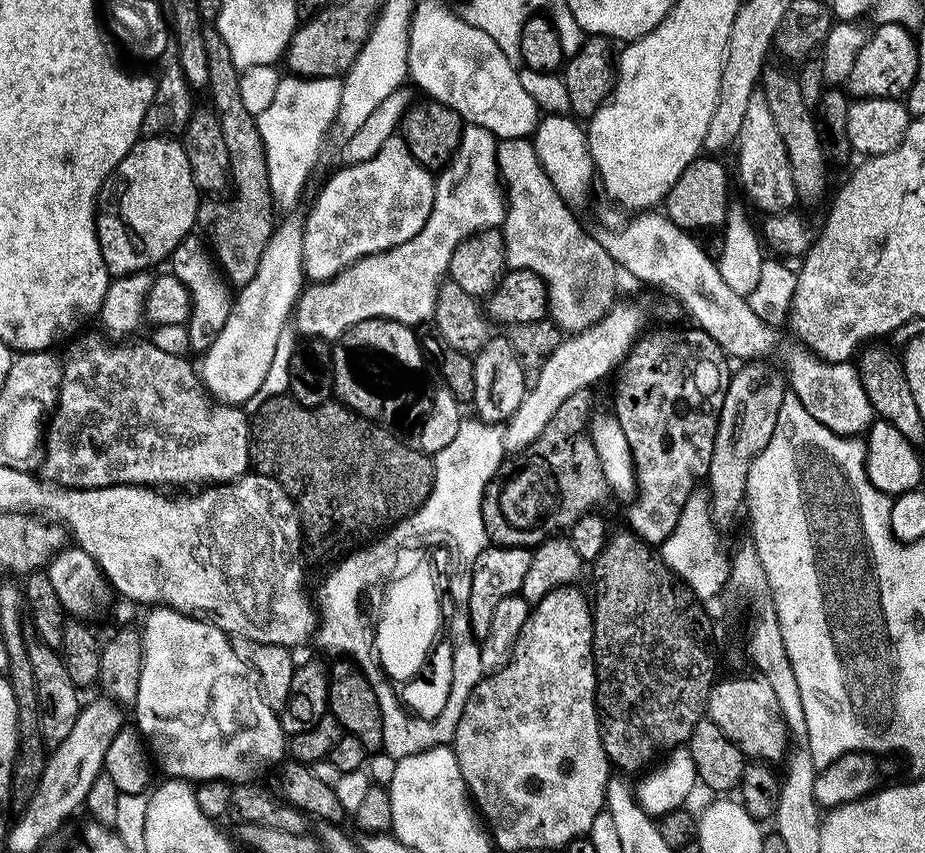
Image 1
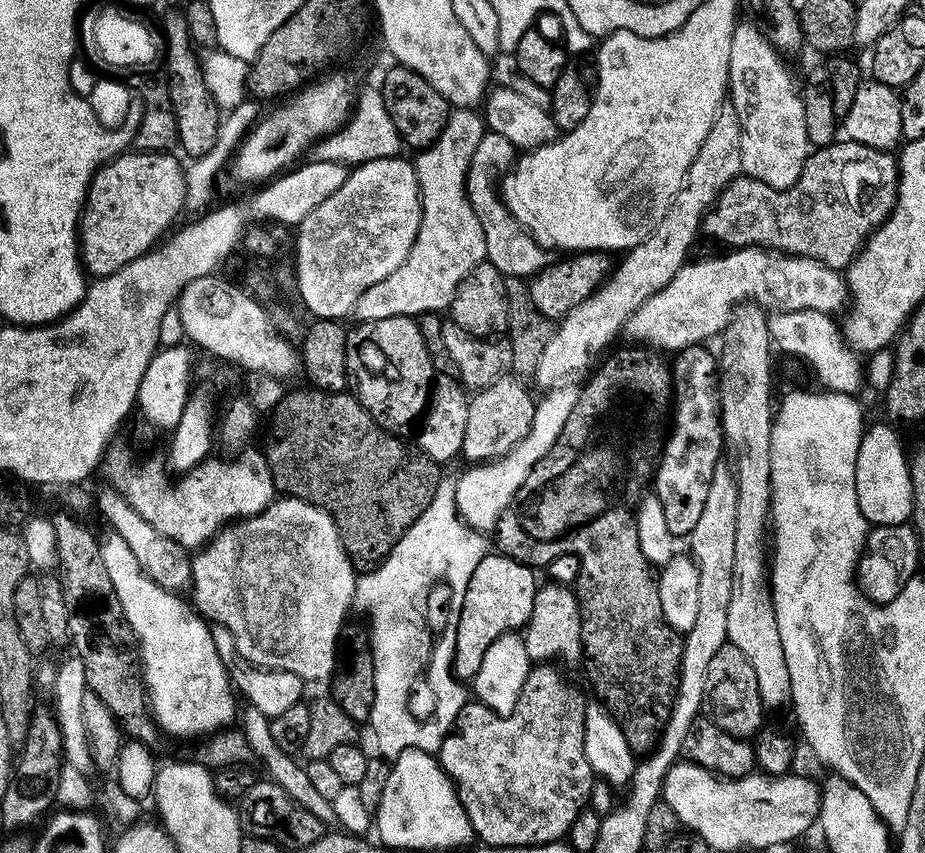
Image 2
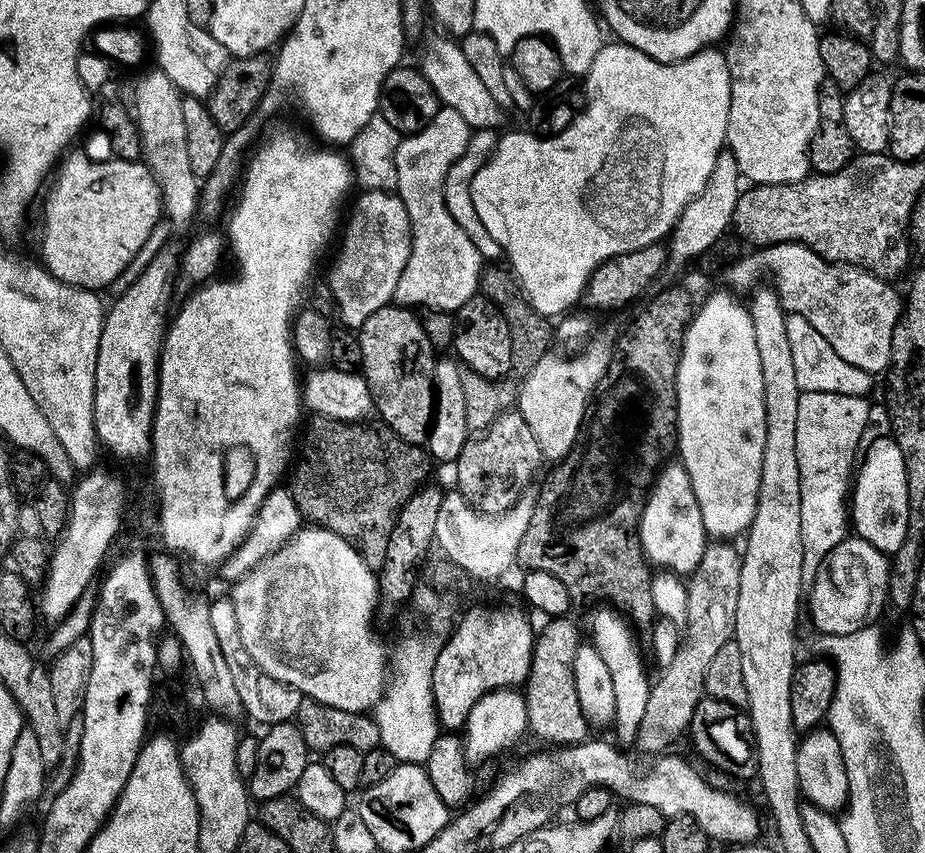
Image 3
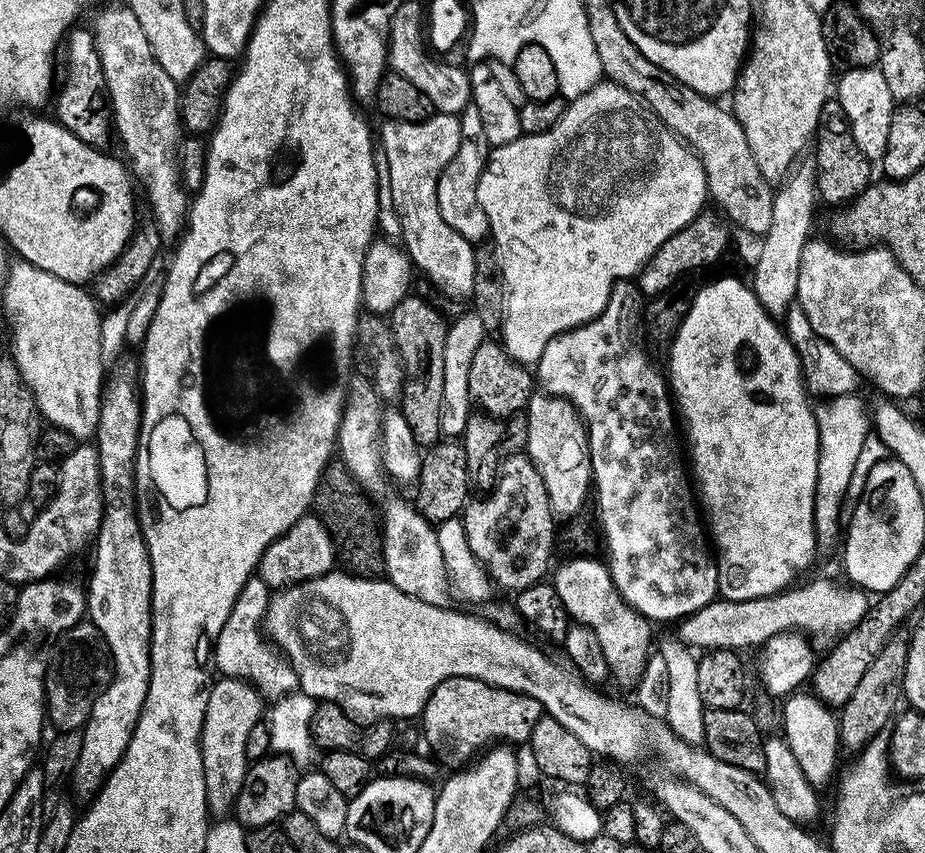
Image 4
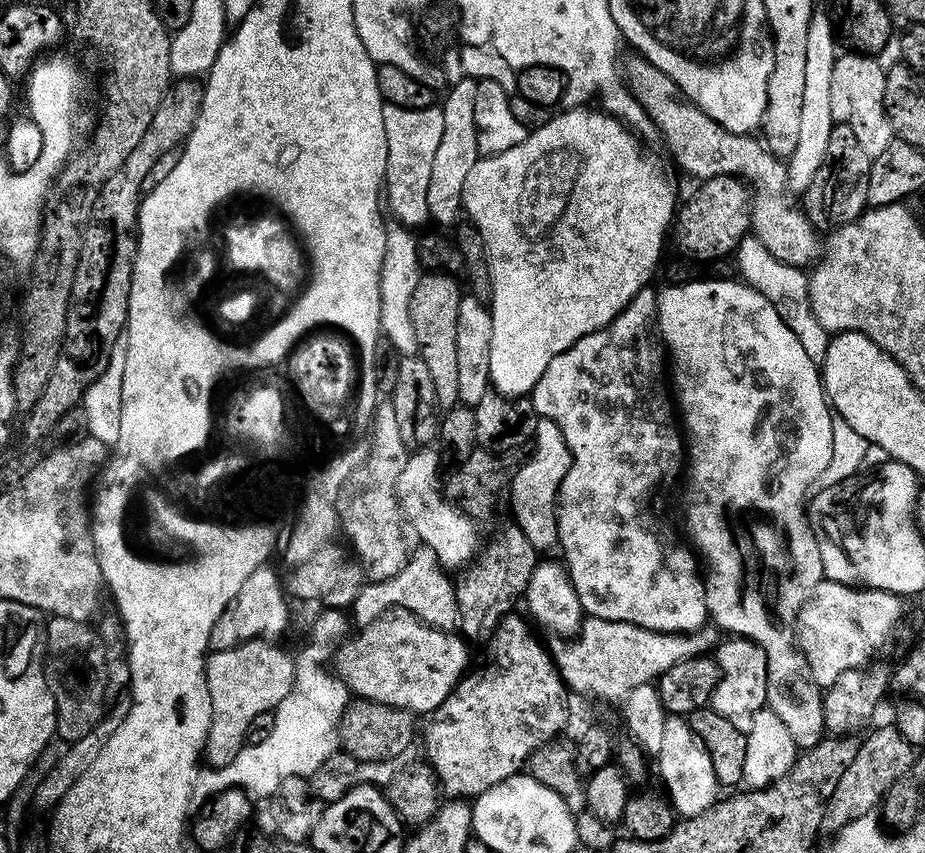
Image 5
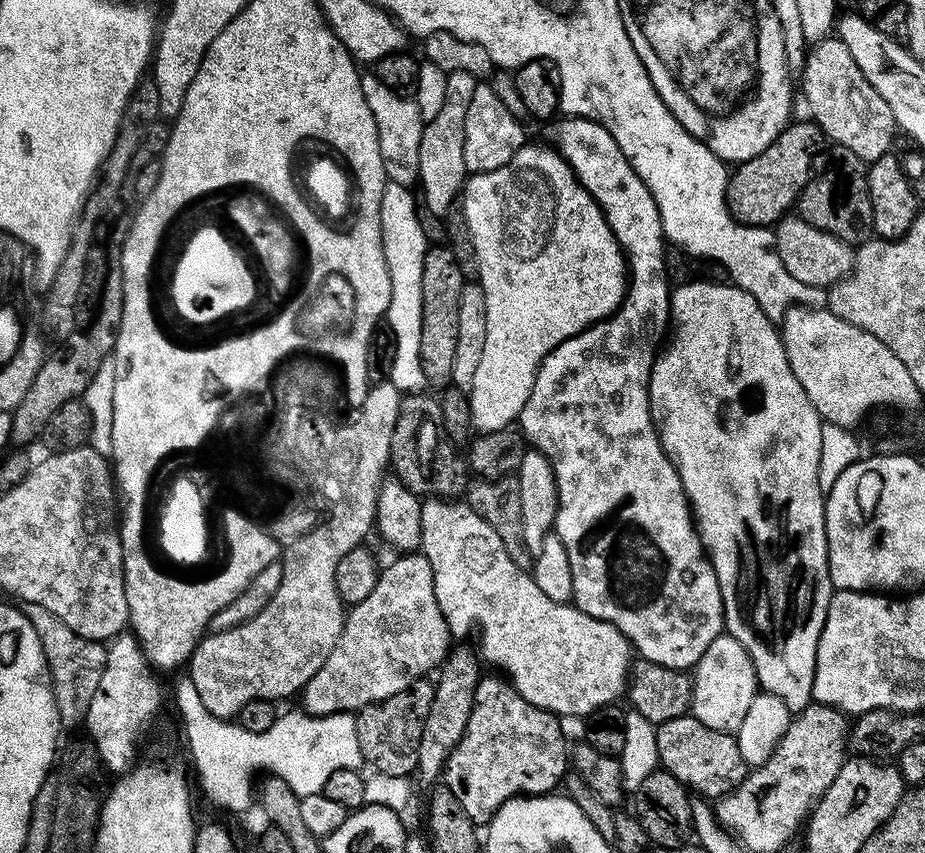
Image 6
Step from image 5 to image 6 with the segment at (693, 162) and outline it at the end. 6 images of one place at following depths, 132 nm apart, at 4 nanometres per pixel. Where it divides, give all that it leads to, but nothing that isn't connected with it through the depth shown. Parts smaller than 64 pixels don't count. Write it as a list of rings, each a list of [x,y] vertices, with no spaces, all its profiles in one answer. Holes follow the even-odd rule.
[[[799,214],[785,216],[779,224],[775,225],[774,235],[776,238],[776,253],[780,255],[780,267],[786,269],[789,276],[798,278],[798,282],[802,282],[808,288],[827,290],[832,285],[837,284],[839,280],[844,279],[852,270],[854,261],[853,245],[832,236],[829,232],[823,232],[814,226],[810,226],[810,222],[803,220]]]

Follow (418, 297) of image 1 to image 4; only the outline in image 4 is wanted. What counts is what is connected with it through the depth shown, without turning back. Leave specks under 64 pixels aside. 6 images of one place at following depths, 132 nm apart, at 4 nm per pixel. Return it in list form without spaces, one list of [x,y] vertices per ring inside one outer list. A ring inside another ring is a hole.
[[[433,114],[430,118],[426,118],[422,122],[398,122],[397,120],[385,119],[384,125],[381,126],[380,132],[378,128],[378,144],[386,154],[386,166],[390,166],[390,194],[394,194],[394,210],[398,214],[398,222],[400,223],[400,236],[402,237],[403,247],[406,249],[409,260],[412,261],[415,271],[421,277],[429,279],[434,284],[437,291],[445,294],[445,296],[468,298],[471,297],[474,290],[475,264],[474,264],[474,244],[473,241],[462,238],[462,234],[458,234],[458,230],[452,227],[442,219],[442,210],[438,210],[438,178],[442,174],[442,170],[450,162],[450,158],[454,158],[454,154],[458,152],[458,146],[462,142],[462,128],[460,126],[459,115],[446,116],[443,114]]]

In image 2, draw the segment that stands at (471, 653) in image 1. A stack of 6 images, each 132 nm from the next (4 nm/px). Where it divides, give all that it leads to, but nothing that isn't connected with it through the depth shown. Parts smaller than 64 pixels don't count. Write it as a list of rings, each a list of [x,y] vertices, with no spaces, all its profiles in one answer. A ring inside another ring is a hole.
[[[428,628],[424,632],[426,632],[426,652],[430,652],[434,656],[434,680],[440,682],[440,684],[436,684],[436,692],[440,692],[440,712],[438,712],[440,720],[430,722],[430,728],[426,728],[426,726],[420,728],[418,718],[414,714],[410,714],[408,700],[404,698],[404,690],[406,690],[404,678],[398,676],[398,682],[390,682],[390,684],[380,682],[382,690],[374,690],[370,727],[372,727],[373,734],[376,735],[376,748],[380,751],[377,753],[384,758],[394,758],[411,748],[433,754],[439,753],[442,742],[447,740],[448,733],[453,731],[458,714],[466,703],[465,685],[453,675],[453,644],[444,638],[444,634],[434,634]]]

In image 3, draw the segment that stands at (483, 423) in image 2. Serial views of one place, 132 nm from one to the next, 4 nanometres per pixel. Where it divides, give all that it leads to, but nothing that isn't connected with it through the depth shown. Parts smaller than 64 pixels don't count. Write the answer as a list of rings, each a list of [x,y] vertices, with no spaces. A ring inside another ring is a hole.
[[[511,408],[496,419],[491,426],[480,437],[469,439],[463,447],[462,454],[454,462],[456,468],[457,491],[464,495],[468,504],[485,515],[500,515],[505,510],[516,504],[517,499],[525,495],[527,488],[535,476],[539,464],[543,463],[541,448],[537,439],[530,431],[530,426],[526,425],[526,420],[522,418],[517,409]]]

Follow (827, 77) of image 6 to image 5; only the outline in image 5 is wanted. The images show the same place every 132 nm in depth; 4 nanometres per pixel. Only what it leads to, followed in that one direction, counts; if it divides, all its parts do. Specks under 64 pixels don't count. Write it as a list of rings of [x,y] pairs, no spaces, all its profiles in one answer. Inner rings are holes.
[[[849,51],[837,55],[834,62],[834,74],[830,74],[830,114],[838,124],[850,126],[858,138],[862,150],[870,157],[882,154],[893,140],[890,119],[887,118],[884,95],[886,94],[885,65],[879,64],[876,56],[862,56]]]

